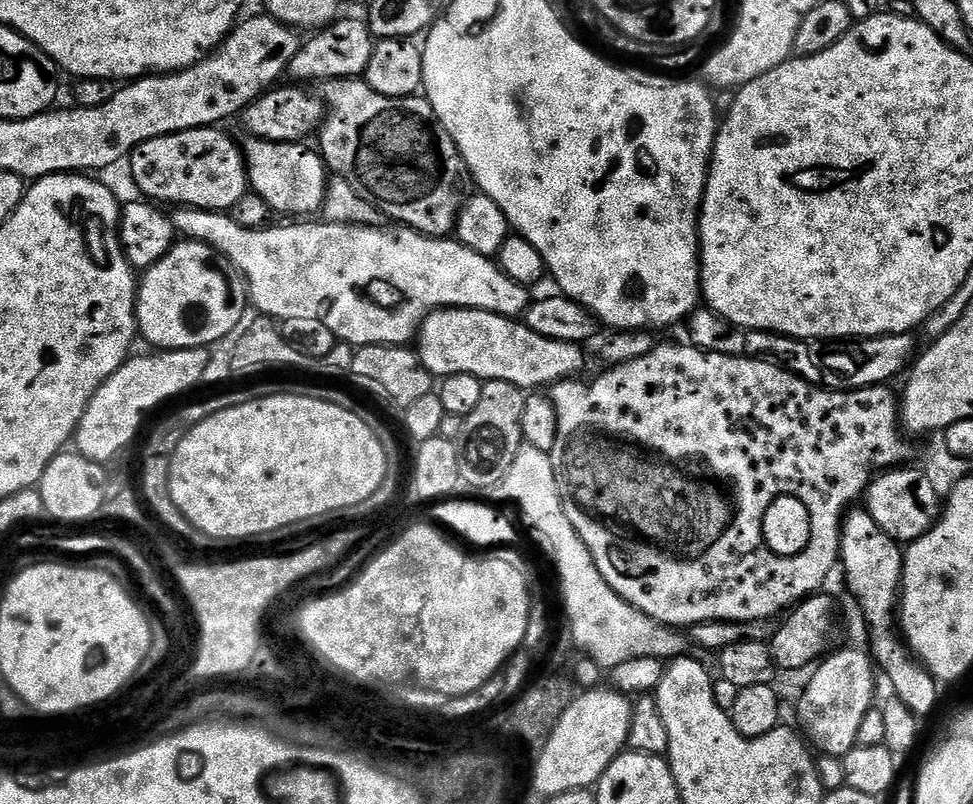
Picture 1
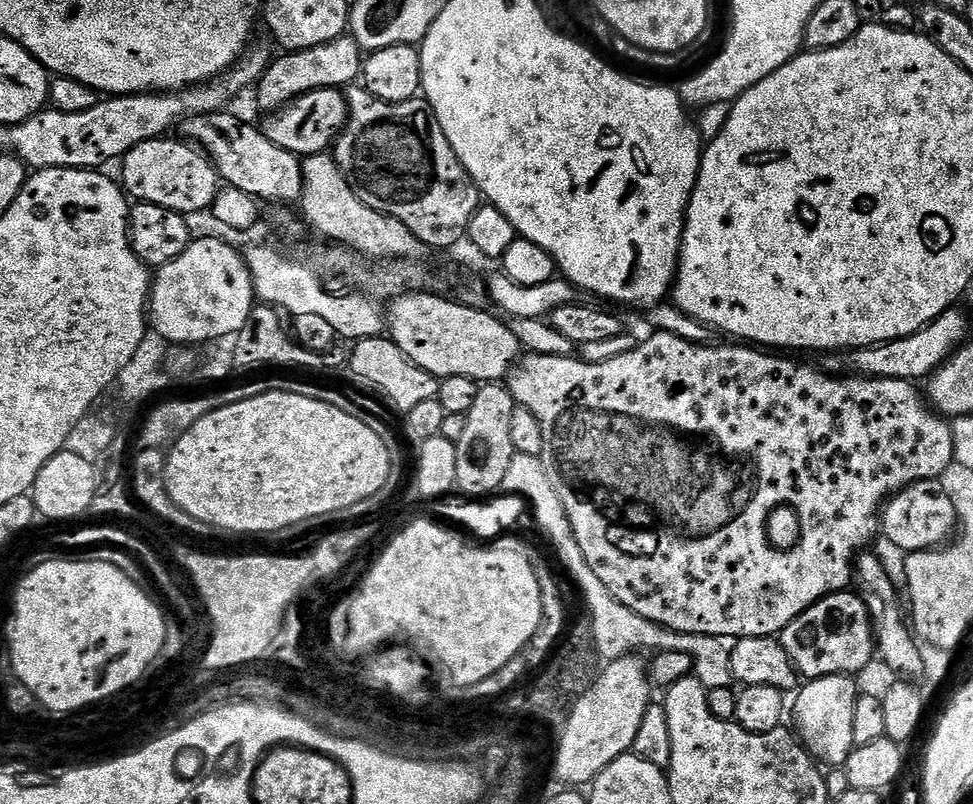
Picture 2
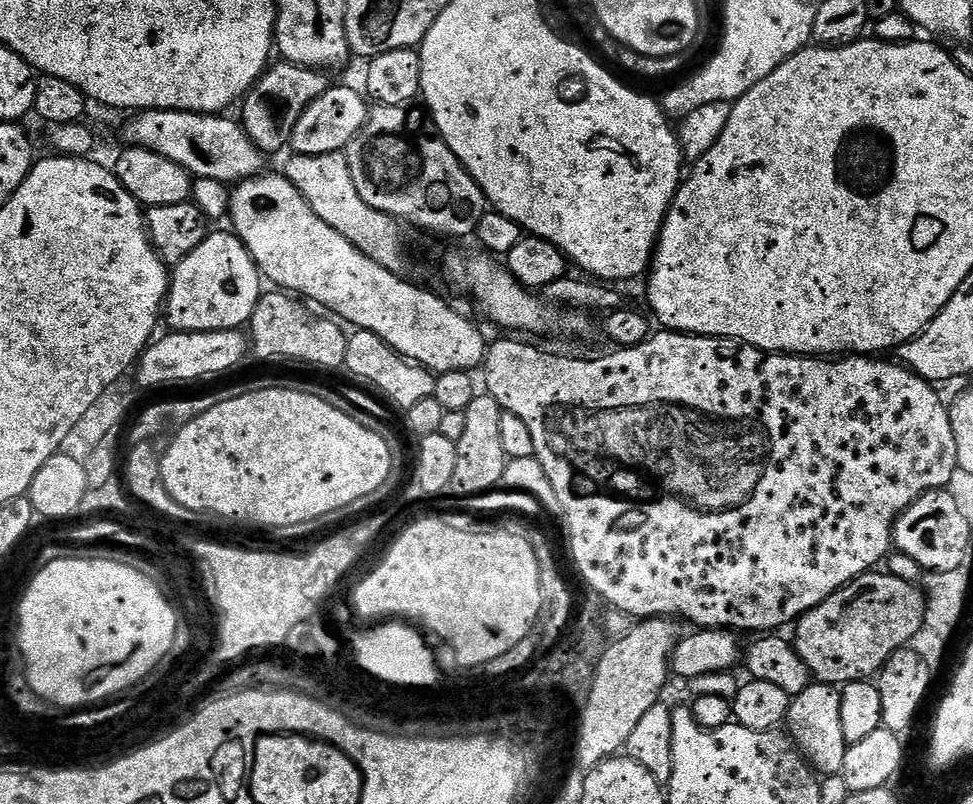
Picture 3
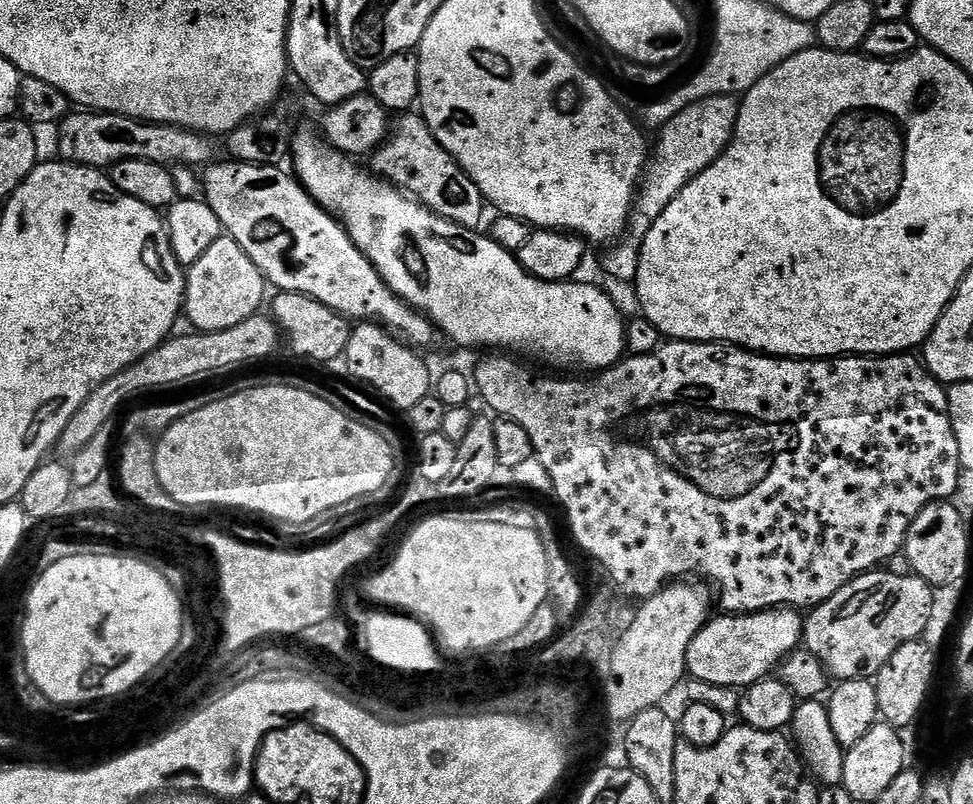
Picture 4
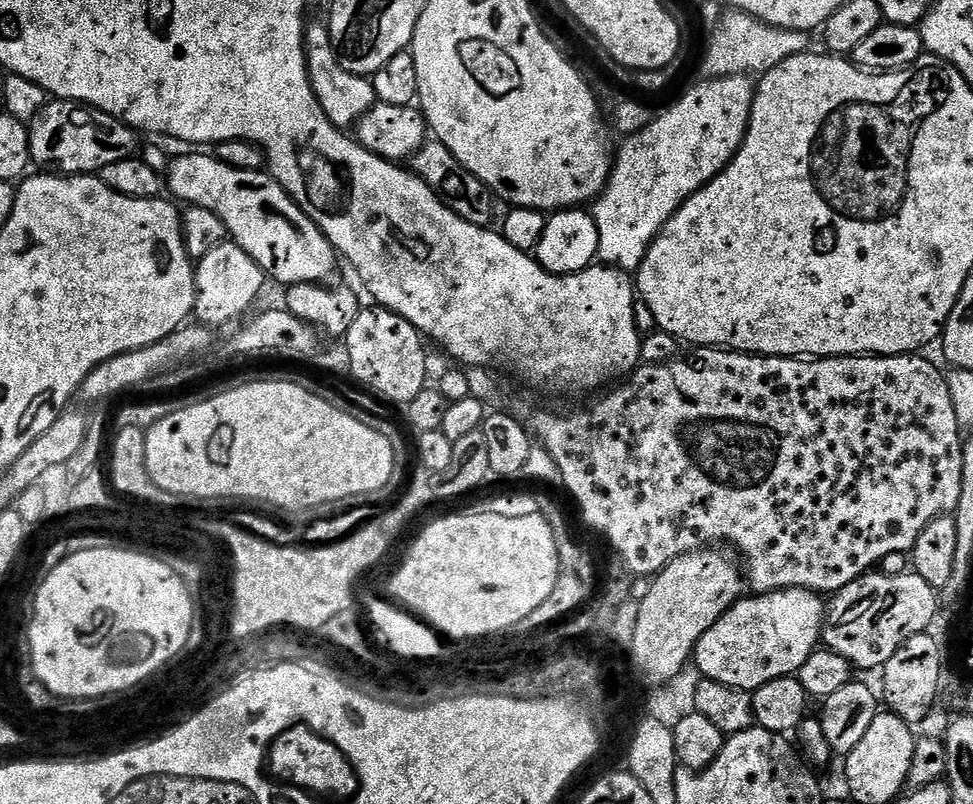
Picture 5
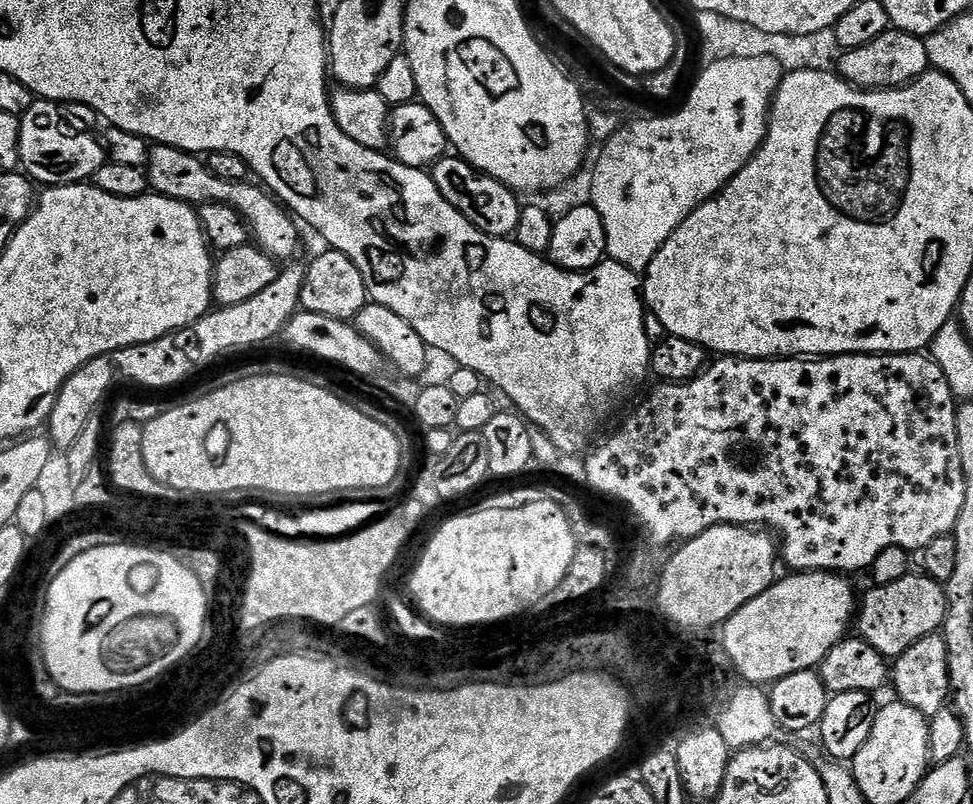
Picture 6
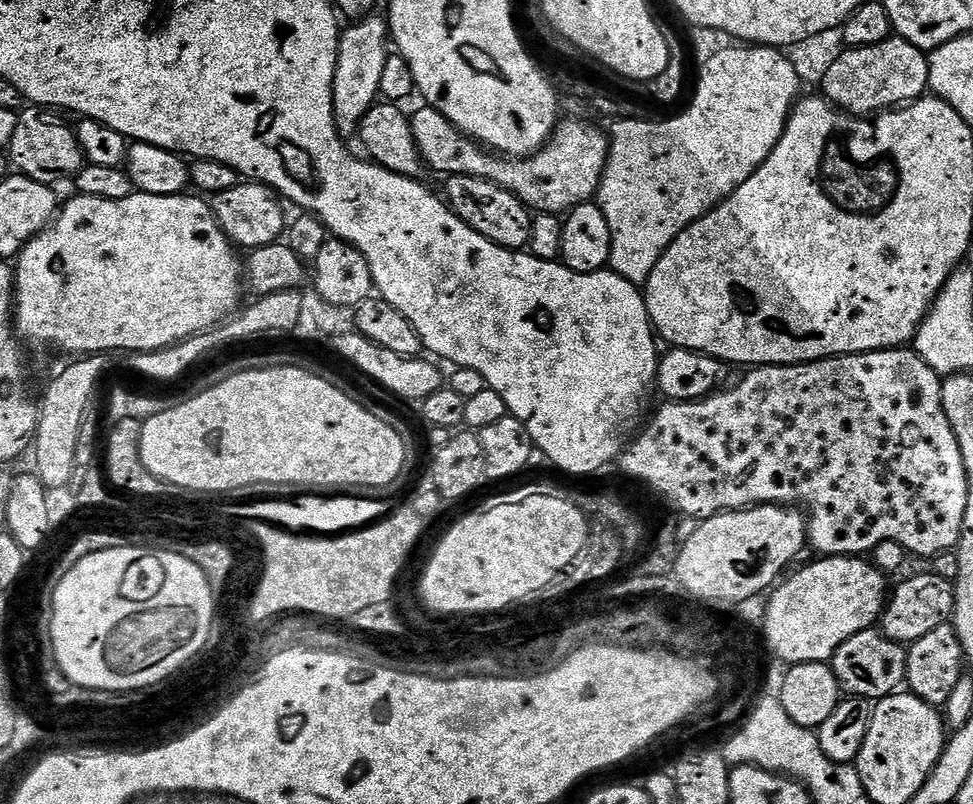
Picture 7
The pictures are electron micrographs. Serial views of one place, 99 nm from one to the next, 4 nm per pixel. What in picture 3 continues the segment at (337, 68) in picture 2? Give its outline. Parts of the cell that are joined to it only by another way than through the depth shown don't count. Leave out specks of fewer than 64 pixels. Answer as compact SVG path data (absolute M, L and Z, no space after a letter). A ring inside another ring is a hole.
M287 62L273 63L265 71L242 101L244 129L250 142L254 142L260 152L280 152L291 145L294 126L298 126L300 115L304 113L306 106L310 106L310 102L326 94L330 86L330 80L324 76L327 75L319 68L304 68L301 64Z

